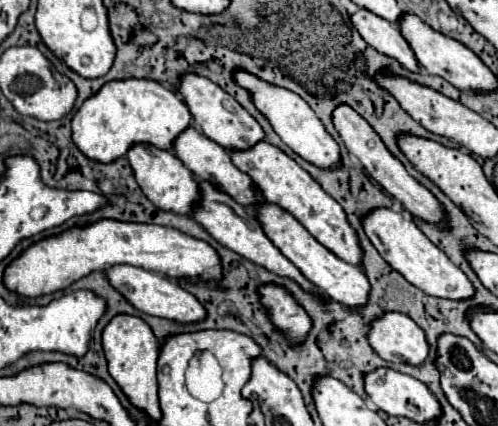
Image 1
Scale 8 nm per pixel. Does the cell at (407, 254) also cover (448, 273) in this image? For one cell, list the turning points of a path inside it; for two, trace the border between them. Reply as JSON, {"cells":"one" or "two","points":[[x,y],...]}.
{"cells":"one","points":[[425,273]]}

